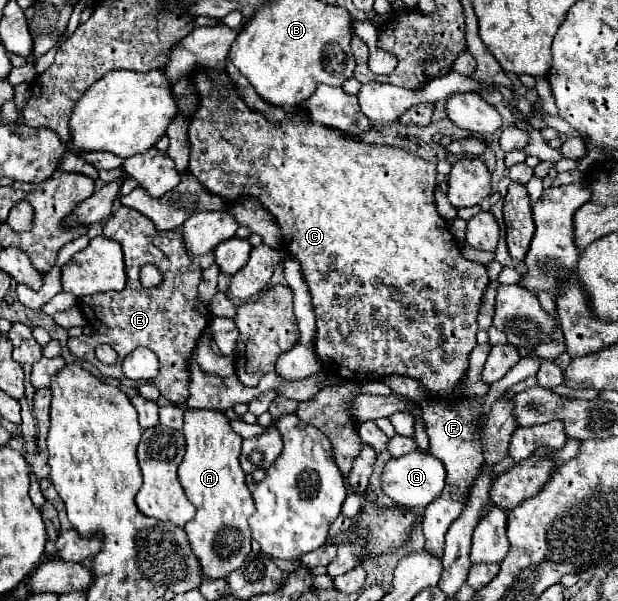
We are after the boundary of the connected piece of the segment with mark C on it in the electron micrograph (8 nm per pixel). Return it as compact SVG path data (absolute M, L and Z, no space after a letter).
M200 67L190 75L192 85L198 93L198 107L196 113L190 119L188 127L188 141L190 141L190 165L188 171L216 197L222 197L226 201L236 201L242 197L254 197L262 201L262 207L276 219L280 231L282 231L282 243L284 249L296 257L302 265L304 279L308 283L308 289L312 293L312 305L316 313L316 341L314 351L318 359L322 361L322 367L344 381L372 381L386 375L406 375L422 381L426 389L430 389L430 399L434 401L450 401L456 399L454 389L456 383L464 377L468 369L468 355L476 347L476 317L482 305L482 295L490 283L486 265L474 263L462 257L446 219L442 219L434 205L434 189L436 189L436 163L430 163L418 155L412 155L400 147L390 145L372 145L364 143L362 139L350 137L346 133L340 133L338 129L330 129L320 123L312 123L302 109L294 109L284 121L274 123L264 117L264 113L250 109L244 99L236 93L234 83L230 81L226 71L214 71Z

